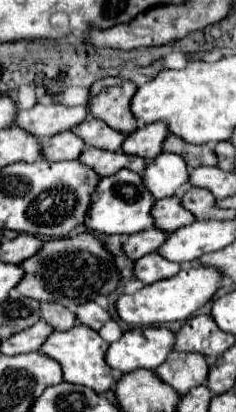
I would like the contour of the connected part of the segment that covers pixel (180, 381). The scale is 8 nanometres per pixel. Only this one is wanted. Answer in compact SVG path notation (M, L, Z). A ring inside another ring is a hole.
M172 352L168 360L154 370L154 374L168 386L172 386L180 396L188 394L192 388L200 386L208 378L208 360L202 354Z

